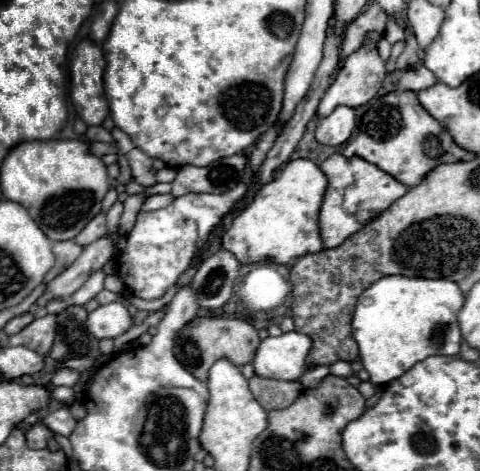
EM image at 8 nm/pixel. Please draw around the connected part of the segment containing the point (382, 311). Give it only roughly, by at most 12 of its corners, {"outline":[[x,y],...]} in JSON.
{"outline":[[385,276],[353,312],[375,386],[457,356],[451,280]]}

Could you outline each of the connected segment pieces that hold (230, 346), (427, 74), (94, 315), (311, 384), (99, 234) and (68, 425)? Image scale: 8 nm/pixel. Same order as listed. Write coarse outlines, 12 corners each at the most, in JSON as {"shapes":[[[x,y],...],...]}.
{"shapes":[[[193,318],[175,356],[205,382],[219,358],[249,364],[257,330],[237,318]],[[425,66],[403,72],[399,90],[419,92],[437,84]],[[121,302],[97,306],[87,330],[97,338],[117,338],[133,326]],[[329,366],[309,368],[303,374],[303,386],[315,388]],[[99,214],[73,238],[83,248],[103,238],[105,214]],[[69,406],[43,418],[49,430],[69,436],[77,422]]]}

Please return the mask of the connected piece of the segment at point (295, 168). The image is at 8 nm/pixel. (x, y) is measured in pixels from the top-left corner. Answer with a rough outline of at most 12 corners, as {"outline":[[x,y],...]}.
{"outline":[[289,160],[231,222],[241,264],[319,252],[327,176]]}

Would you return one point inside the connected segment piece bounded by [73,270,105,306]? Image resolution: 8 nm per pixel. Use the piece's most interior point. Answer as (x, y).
(94, 285)

